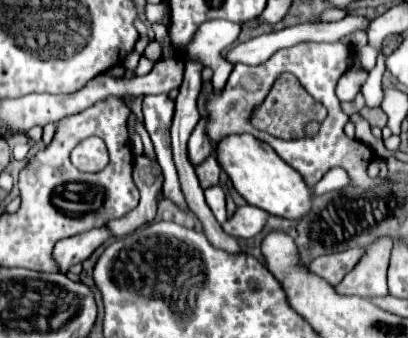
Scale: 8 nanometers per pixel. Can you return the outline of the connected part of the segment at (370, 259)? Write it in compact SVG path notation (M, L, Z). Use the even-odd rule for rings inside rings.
M380 236L364 246L364 256L336 286L340 294L356 294L362 298L388 294L386 270L392 250L392 236Z

